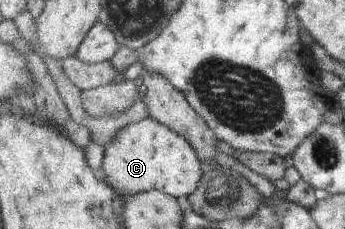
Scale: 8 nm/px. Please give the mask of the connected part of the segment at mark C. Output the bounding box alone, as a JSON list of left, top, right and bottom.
[100,116,208,198]

